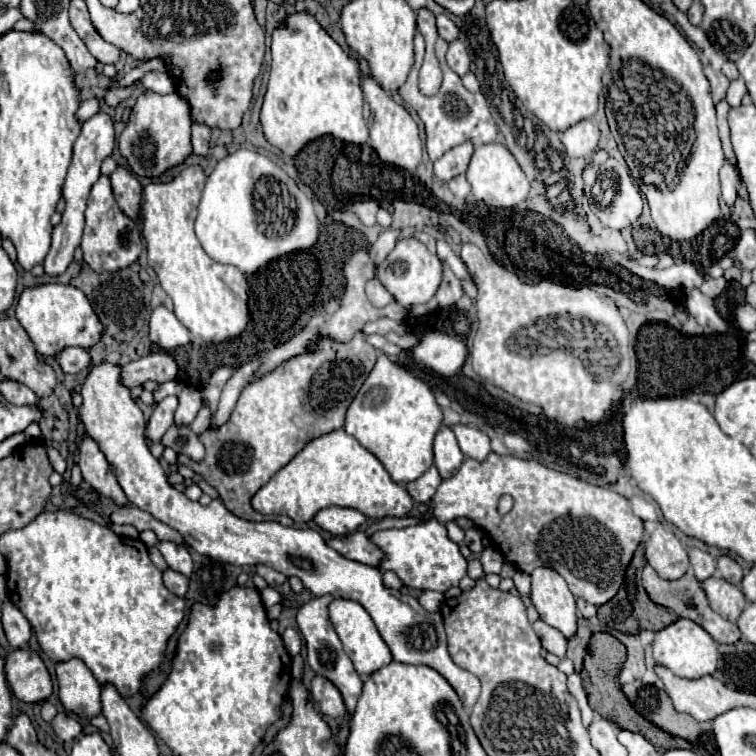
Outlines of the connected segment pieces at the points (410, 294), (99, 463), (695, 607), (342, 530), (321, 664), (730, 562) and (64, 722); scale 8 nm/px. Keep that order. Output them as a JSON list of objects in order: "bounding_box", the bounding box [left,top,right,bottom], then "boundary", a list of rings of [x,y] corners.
[{"bounding_box":[376,237,442,307],"boundary":[[[402,237],[390,251],[390,255],[376,267],[376,277],[402,307],[412,307],[428,303],[434,297],[442,281],[442,263],[434,253],[426,249],[424,243],[412,237]]]},{"bounding_box":[78,435,128,507],"boundary":[[[84,435],[84,439],[82,439],[78,465],[82,469],[84,481],[94,491],[98,491],[102,497],[112,499],[120,507],[128,505],[128,499],[126,499],[122,487],[118,485],[116,477],[112,475],[110,465],[106,463],[106,457],[102,455],[102,451],[98,451],[98,443],[94,443],[88,435]]]},{"bounding_box":[642,565,740,645],"boundary":[[[646,565],[646,567],[642,569],[642,587],[646,589],[648,597],[650,597],[654,603],[672,609],[678,617],[684,617],[684,619],[690,619],[690,621],[698,623],[704,631],[710,633],[710,637],[712,637],[716,643],[726,643],[726,645],[730,645],[730,643],[736,643],[736,641],[740,639],[740,631],[738,631],[736,623],[732,623],[732,621],[728,621],[728,619],[722,619],[718,613],[714,613],[714,611],[710,609],[708,599],[706,599],[706,593],[704,593],[704,589],[700,587],[700,583],[694,579],[694,573],[692,573],[692,571],[688,571],[684,577],[680,577],[680,579],[676,579],[676,581],[666,581],[666,579],[660,579],[658,573],[656,573],[650,565]]]},{"bounding_box":[314,507,366,535],"boundary":[[[330,507],[330,509],[324,509],[320,511],[314,521],[328,533],[332,535],[346,535],[346,533],[352,533],[356,531],[364,521],[366,517],[356,511],[356,509],[344,509],[344,507]]]},{"bounding_box":[296,595,362,749],"boundary":[[[322,595],[322,597],[310,599],[310,601],[298,611],[296,623],[298,623],[300,633],[302,633],[302,637],[304,637],[304,641],[306,641],[306,647],[308,647],[308,665],[312,667],[312,671],[314,671],[316,675],[322,675],[322,677],[326,677],[328,681],[332,681],[332,683],[340,689],[340,695],[342,695],[342,699],[344,699],[344,705],[346,705],[348,715],[344,717],[344,723],[340,725],[340,729],[332,731],[332,737],[334,737],[336,745],[342,749],[342,747],[346,745],[346,737],[348,737],[348,731],[350,731],[350,719],[352,719],[352,715],[354,715],[354,707],[356,707],[358,697],[360,697],[360,693],[362,693],[362,681],[360,681],[356,669],[354,669],[352,661],[348,659],[348,655],[346,655],[346,651],[344,651],[344,647],[342,647],[342,641],[338,639],[338,635],[336,635],[336,631],[334,631],[334,627],[332,627],[332,623],[330,623],[330,619],[328,619],[328,603],[330,603],[330,601],[332,601],[330,595]]]},{"bounding_box":[718,555,742,585],"boundary":[[[722,555],[718,559],[718,575],[722,579],[726,579],[728,583],[732,583],[732,585],[740,585],[740,581],[742,581],[740,565],[734,559],[730,559],[728,555]]]},{"bounding_box":[52,713,82,743],"boundary":[[[58,713],[58,715],[54,717],[52,729],[54,729],[54,733],[56,733],[62,741],[66,741],[66,743],[78,739],[78,735],[82,733],[80,721],[78,721],[74,715],[66,715],[66,713]]]}]

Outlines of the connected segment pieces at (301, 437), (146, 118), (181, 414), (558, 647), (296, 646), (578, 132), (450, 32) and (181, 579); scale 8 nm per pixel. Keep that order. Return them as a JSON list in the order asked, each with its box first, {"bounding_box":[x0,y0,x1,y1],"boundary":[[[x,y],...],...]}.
[{"bounding_box":[178,335,376,527],"boundary":[[[354,335],[354,339],[344,345],[324,339],[318,351],[298,355],[298,359],[290,359],[290,363],[282,363],[282,367],[274,369],[270,375],[264,375],[258,381],[244,387],[238,405],[232,411],[230,421],[218,429],[208,429],[200,433],[200,441],[206,447],[206,457],[202,463],[192,463],[186,455],[178,455],[178,463],[188,465],[192,471],[204,475],[204,479],[218,489],[222,503],[240,519],[248,519],[248,521],[276,519],[282,525],[288,527],[294,525],[290,517],[272,517],[272,515],[260,515],[256,511],[246,511],[250,507],[250,499],[256,493],[256,489],[266,485],[270,477],[276,475],[284,465],[288,465],[290,459],[296,453],[300,453],[312,439],[344,427],[346,409],[350,407],[352,397],[356,397],[360,385],[366,381],[374,363],[376,363],[376,351],[372,345],[366,343],[364,335]]]},{"bounding_box":[118,91,192,179],"boundary":[[[144,91],[132,107],[126,129],[118,137],[120,155],[128,161],[134,175],[156,179],[168,169],[184,163],[184,159],[192,153],[190,127],[190,107],[186,107],[184,99],[178,99],[178,93],[158,95],[154,91]]]},{"bounding_box":[174,387,202,427],"boundary":[[[184,387],[182,393],[178,395],[180,399],[180,405],[176,409],[176,415],[174,415],[174,423],[178,427],[182,425],[190,425],[194,421],[194,417],[198,415],[198,411],[202,409],[202,397],[200,397],[200,391],[194,389],[194,387]]]},{"bounding_box":[532,619,568,659],"boundary":[[[538,619],[532,627],[534,627],[536,635],[540,637],[542,647],[544,647],[548,653],[552,653],[552,655],[556,655],[556,657],[560,657],[560,659],[566,655],[566,643],[568,643],[568,641],[562,639],[562,633],[560,633],[560,631],[554,631],[554,627],[542,623],[540,619]]]},{"bounding_box":[282,627,302,657],"boundary":[[[288,627],[284,633],[282,633],[282,639],[284,639],[284,645],[288,649],[288,653],[294,657],[300,653],[300,647],[302,647],[302,641],[300,641],[300,635],[298,631],[294,631],[292,627]]]},{"bounding_box":[562,119,600,157],"boundary":[[[584,119],[562,133],[562,145],[570,157],[590,157],[598,149],[598,141],[600,129],[592,119]]]},{"bounding_box":[436,15,458,41],"boundary":[[[436,15],[436,27],[438,27],[438,35],[442,39],[446,39],[446,41],[458,39],[458,27],[446,15]]]},{"bounding_box":[164,569,188,597],"boundary":[[[170,569],[164,571],[164,585],[170,593],[174,593],[178,597],[184,597],[188,591],[188,579],[184,575],[178,575],[176,571],[170,571]]]}]

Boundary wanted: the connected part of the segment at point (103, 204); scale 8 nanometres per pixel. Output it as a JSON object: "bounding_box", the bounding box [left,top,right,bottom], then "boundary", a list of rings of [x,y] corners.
{"bounding_box":[82,177,142,271],"boundary":[[[100,177],[90,191],[88,197],[88,209],[86,209],[86,227],[84,227],[84,237],[82,237],[82,251],[84,251],[84,261],[96,271],[120,271],[136,263],[140,251],[142,251],[142,241],[140,241],[140,231],[132,219],[128,219],[120,207],[114,201],[110,179]]]}

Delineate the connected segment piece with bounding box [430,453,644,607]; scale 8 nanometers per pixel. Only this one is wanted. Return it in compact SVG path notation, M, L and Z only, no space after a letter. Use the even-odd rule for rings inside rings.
M490 453L484 463L466 459L456 475L440 483L430 505L436 521L446 525L456 517L472 519L474 525L480 531L484 531L490 537L490 541L500 549L506 563L512 563L518 571L528 575L540 565L550 567L566 579L574 597L580 597L596 607L608 603L618 593L624 581L626 567L634 551L638 549L644 533L642 519L634 515L630 501L626 497L610 489L602 489L586 481L574 479L566 473L548 469L538 461L524 461L518 457L498 457L496 453ZM504 493L512 495L514 507L510 513L500 515L498 499Z

